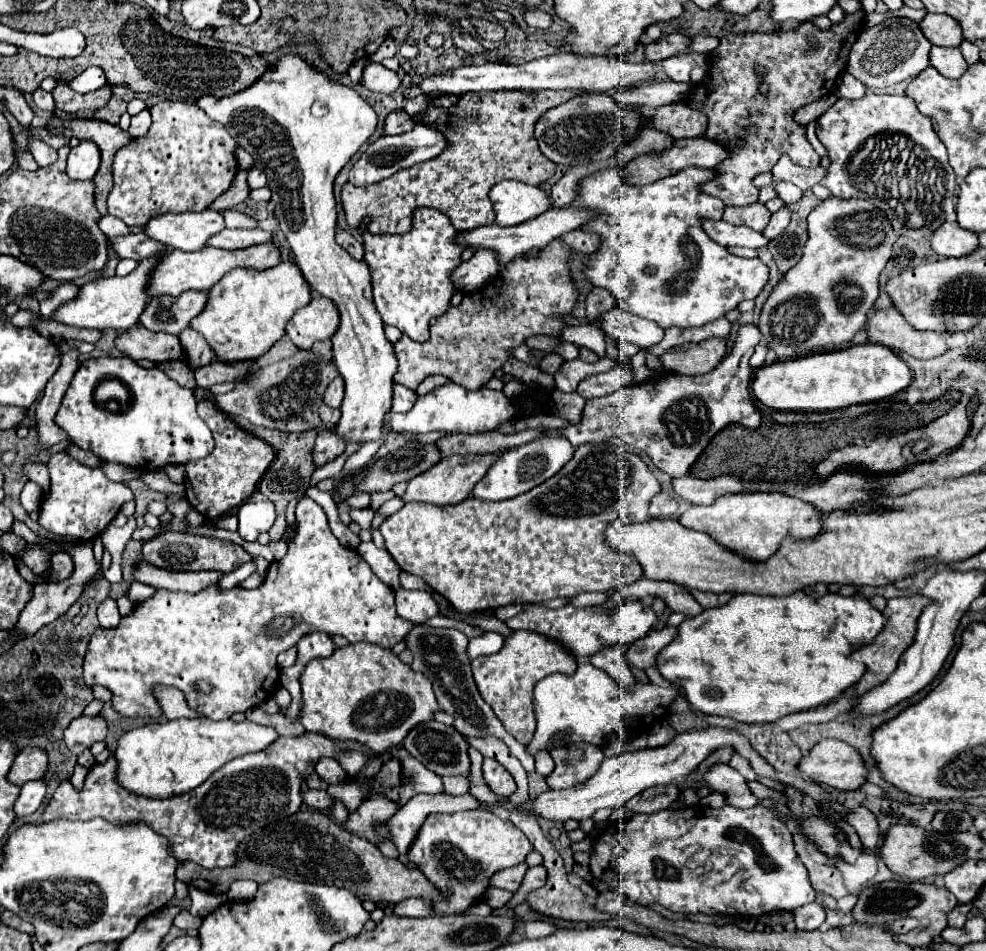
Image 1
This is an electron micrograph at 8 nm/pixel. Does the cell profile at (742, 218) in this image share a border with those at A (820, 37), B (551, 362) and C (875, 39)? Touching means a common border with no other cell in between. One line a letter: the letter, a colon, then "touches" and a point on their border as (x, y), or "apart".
A: touches (741, 205)
B: apart
C: apart

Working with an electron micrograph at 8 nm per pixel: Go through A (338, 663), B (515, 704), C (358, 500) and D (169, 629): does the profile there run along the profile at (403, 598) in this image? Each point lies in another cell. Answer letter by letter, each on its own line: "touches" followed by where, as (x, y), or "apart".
A: apart
B: apart
C: apart
D: touches (397, 612)

